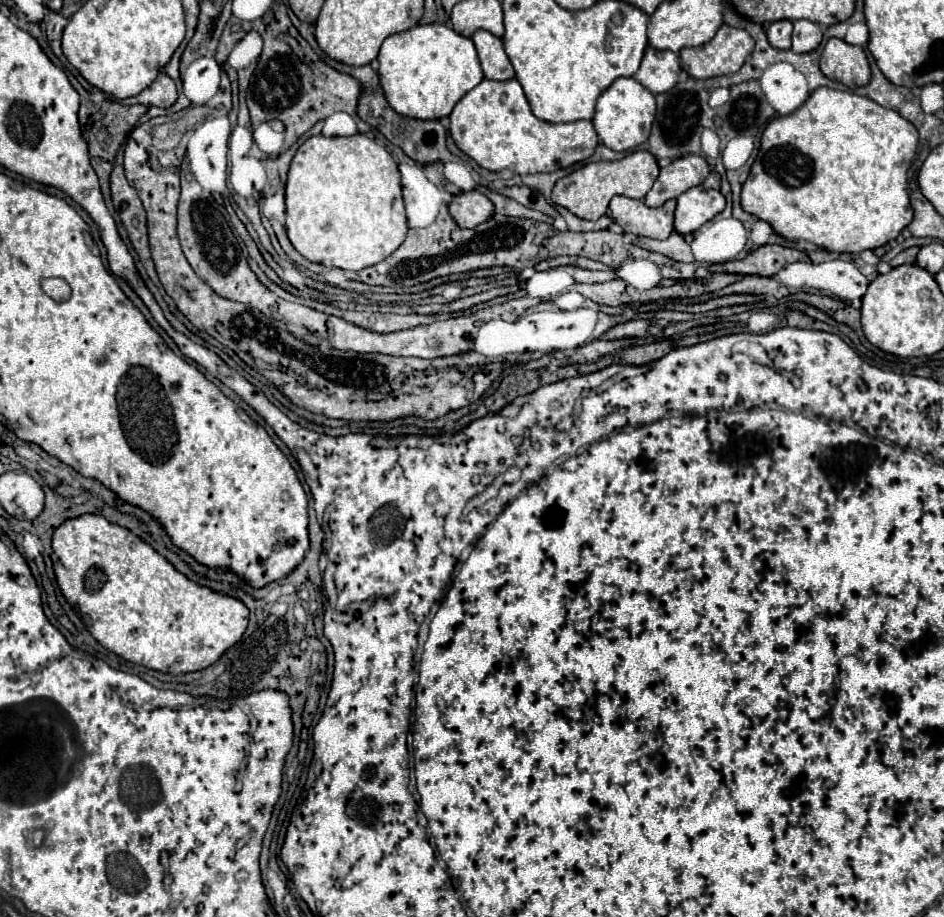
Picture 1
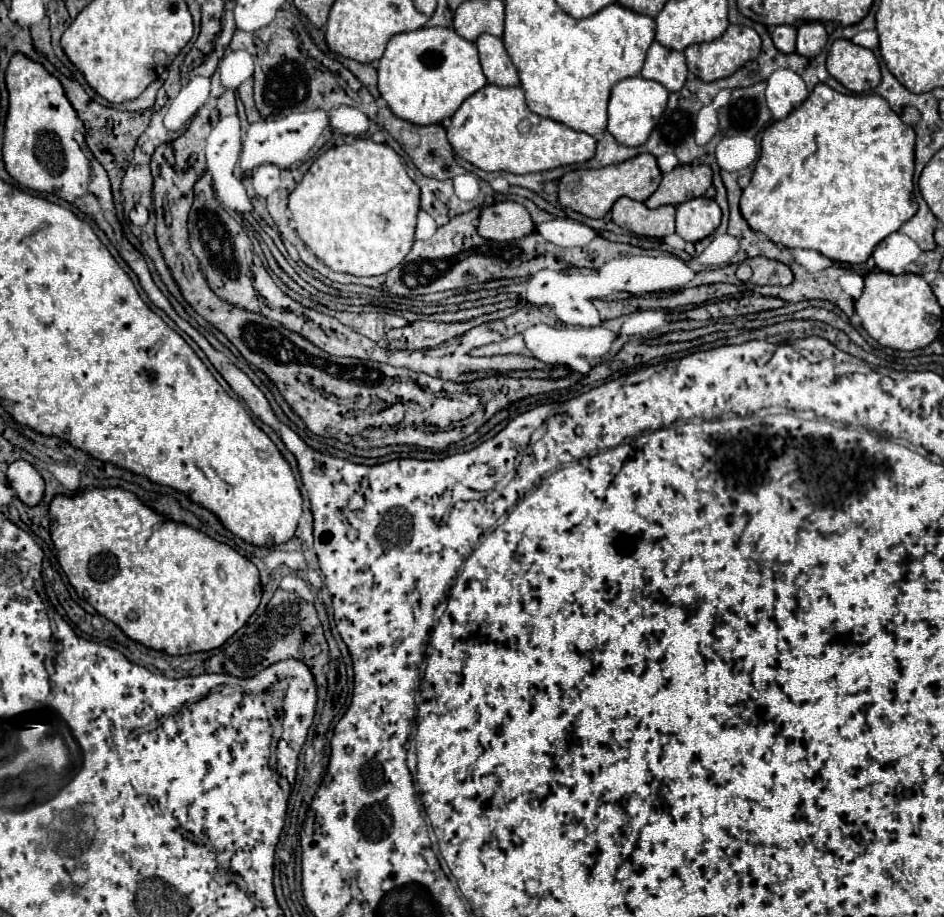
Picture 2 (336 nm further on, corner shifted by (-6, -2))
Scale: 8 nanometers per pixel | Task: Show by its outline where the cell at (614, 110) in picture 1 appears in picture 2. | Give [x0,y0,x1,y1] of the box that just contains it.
[607,77,669,147]

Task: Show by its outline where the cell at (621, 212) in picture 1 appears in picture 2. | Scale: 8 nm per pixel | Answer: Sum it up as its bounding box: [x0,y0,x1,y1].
[611,197,675,239]

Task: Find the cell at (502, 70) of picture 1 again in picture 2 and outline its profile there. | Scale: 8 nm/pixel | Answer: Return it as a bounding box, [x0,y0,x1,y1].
[475,35,519,85]

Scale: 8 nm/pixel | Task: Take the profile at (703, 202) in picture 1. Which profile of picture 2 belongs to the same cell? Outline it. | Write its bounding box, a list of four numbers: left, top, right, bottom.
[677,197,721,243]

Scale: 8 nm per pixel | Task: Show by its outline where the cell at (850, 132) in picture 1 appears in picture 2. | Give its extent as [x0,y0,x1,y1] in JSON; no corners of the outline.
[741,83,917,265]

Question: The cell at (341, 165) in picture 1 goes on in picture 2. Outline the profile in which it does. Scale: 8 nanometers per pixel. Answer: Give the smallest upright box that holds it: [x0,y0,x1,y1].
[289,139,419,277]

